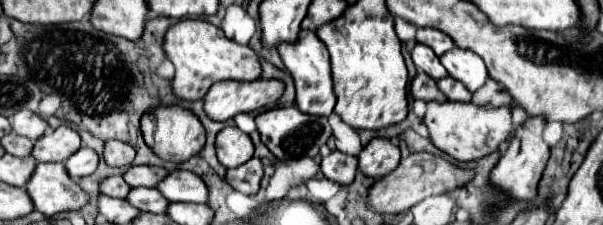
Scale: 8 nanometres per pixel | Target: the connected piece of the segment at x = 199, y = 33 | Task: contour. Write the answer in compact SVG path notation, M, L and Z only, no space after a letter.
M181 20L173 24L165 34L163 50L167 58L175 64L175 76L171 80L171 90L183 100L201 100L213 82L219 80L239 80L251 82L261 76L261 64L257 54L249 46L231 42L223 30L205 20Z

